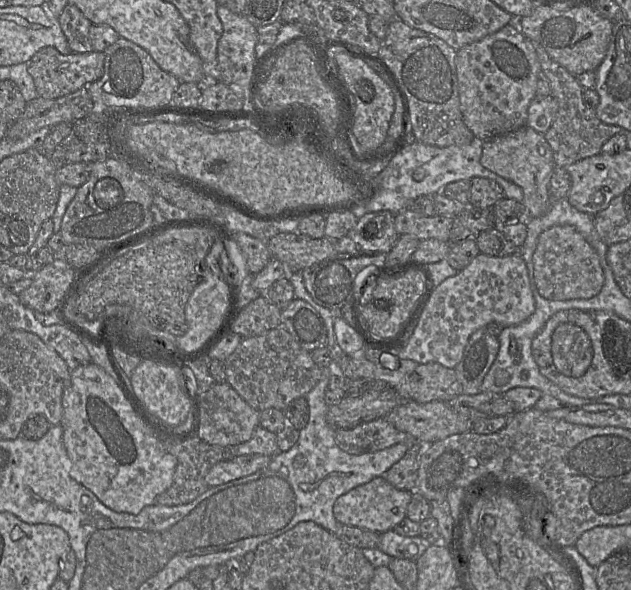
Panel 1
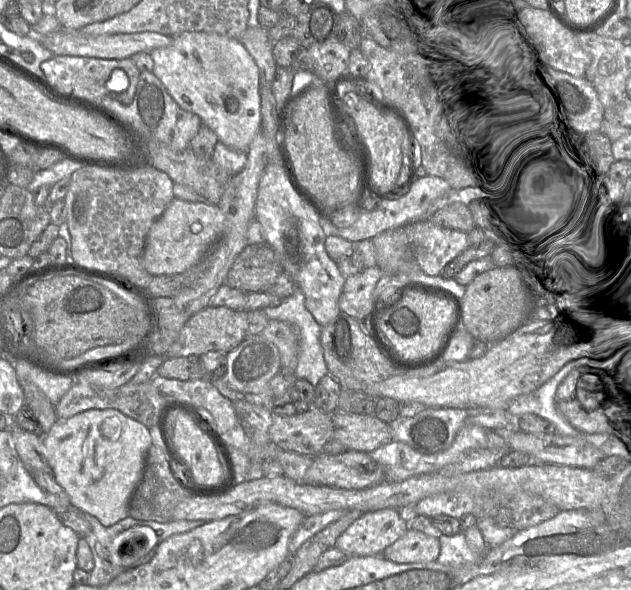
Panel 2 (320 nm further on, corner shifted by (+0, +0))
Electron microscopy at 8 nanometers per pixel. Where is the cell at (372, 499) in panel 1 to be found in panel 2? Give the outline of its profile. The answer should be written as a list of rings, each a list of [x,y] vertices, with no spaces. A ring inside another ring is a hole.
[[[385,508],[362,513],[352,524],[337,538],[335,547],[348,556],[375,556],[382,555],[383,551],[402,537],[408,530],[399,510]]]

